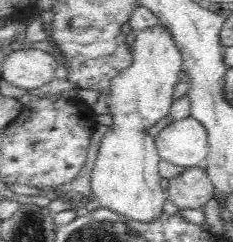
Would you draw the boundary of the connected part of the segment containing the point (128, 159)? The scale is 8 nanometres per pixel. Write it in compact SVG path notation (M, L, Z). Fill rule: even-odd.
M156 23L136 32L136 40L132 44L133 62L130 68L124 70L112 80L109 106L114 116L112 131L104 135L100 143L100 155L92 175L93 197L98 200L100 207L126 217L136 223L154 223L154 220L164 215L164 205L167 201L167 191L160 184L159 156L155 139L149 137L146 131L169 115L173 105L173 94L178 85L178 75L182 70L183 59L172 33L161 23Z

